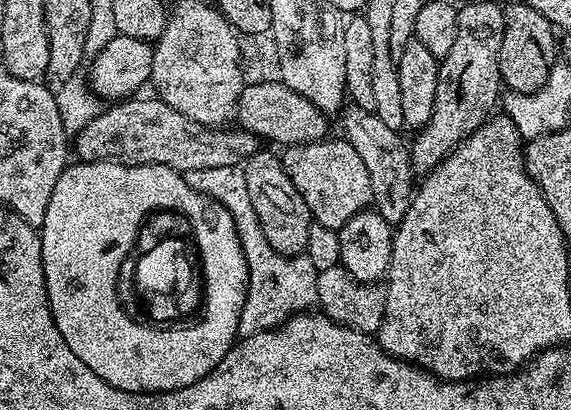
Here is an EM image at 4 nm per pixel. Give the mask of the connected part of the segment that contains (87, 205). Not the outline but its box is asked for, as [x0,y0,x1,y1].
[39,161,249,394]

